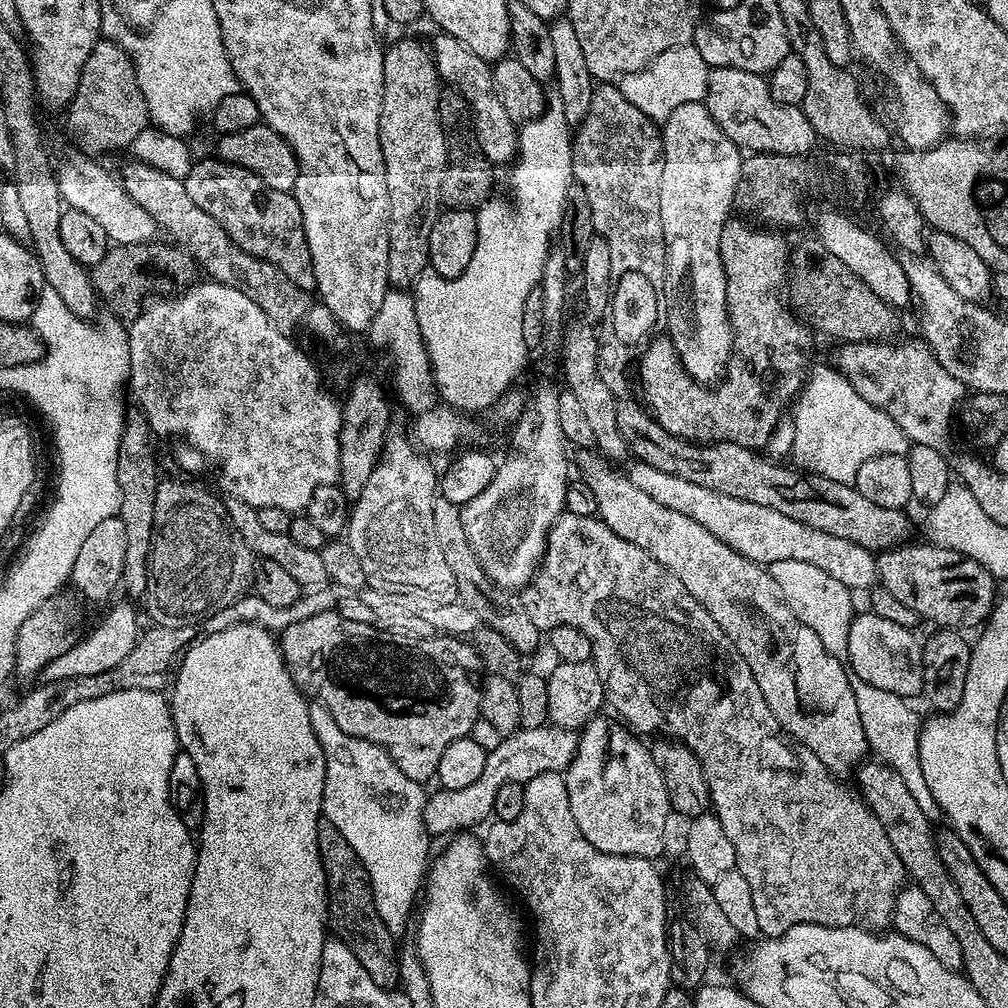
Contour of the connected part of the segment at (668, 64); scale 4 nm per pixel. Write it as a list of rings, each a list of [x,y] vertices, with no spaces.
[[[683,44],[658,54],[642,70],[619,77],[618,87],[626,102],[638,106],[638,110],[650,119],[663,122],[678,110],[678,106],[695,104],[701,99],[702,94],[708,91],[709,71],[707,62],[695,46]]]

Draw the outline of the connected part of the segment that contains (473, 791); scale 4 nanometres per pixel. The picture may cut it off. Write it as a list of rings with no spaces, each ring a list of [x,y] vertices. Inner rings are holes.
[[[551,723],[540,728],[520,728],[509,732],[493,752],[488,753],[486,766],[478,777],[478,782],[466,786],[464,790],[446,790],[440,788],[429,795],[424,802],[424,828],[433,837],[459,833],[461,830],[472,830],[475,824],[483,825],[492,816],[494,798],[498,789],[506,782],[529,784],[538,774],[553,771],[552,764],[552,732]],[[460,828],[460,829],[459,829]],[[447,832],[452,832],[448,833]]]

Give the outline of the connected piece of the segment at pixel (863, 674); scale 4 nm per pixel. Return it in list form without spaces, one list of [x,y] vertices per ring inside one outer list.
[[[873,622],[874,624],[857,623],[854,628],[854,644],[860,648],[860,653],[856,656],[856,672],[854,674],[859,681],[870,684],[875,688],[884,688],[896,696],[905,698],[919,697],[924,691],[924,653],[921,641],[916,641],[917,633],[911,628],[887,624],[883,622]]]

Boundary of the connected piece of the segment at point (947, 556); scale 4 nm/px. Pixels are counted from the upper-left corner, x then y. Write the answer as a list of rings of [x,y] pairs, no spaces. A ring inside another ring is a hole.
[[[935,542],[912,543],[893,548],[879,557],[878,580],[883,588],[916,611],[921,621],[936,624],[932,626],[965,630],[975,624],[983,625],[998,599],[998,582],[990,570],[974,562],[974,558],[942,548]]]

